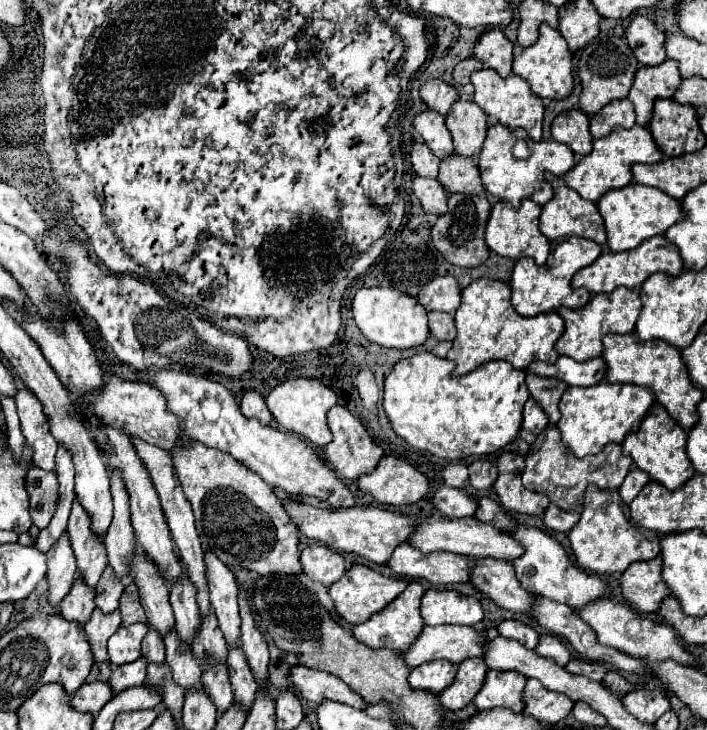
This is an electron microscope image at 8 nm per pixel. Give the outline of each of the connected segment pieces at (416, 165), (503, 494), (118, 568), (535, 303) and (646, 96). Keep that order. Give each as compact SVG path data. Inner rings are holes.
M414 143L412 151L410 151L410 161L412 161L412 169L414 169L416 175L436 179L438 167L440 167L440 159L426 145Z
M502 453L498 457L498 471L500 475L494 483L494 489L506 511L528 515L542 515L546 511L546 507L550 505L548 497L528 491L522 485L524 457L520 457L518 453Z
M108 469L108 473L110 473L110 491L114 499L114 519L106 533L104 543L108 551L108 565L122 579L126 575L128 559L134 553L136 537L134 537L132 523L130 523L130 503L128 503L124 483L120 479L120 471Z
M564 237L564 239L552 243L546 267L538 267L534 263L534 259L530 259L530 257L516 261L516 267L514 267L512 279L510 279L512 307L522 317L534 317L538 313L556 311L562 305L570 307L570 309L582 309L592 299L592 295L588 289L572 289L570 281L578 269L592 265L600 253L602 253L602 247L590 239Z
M666 61L660 67L640 67L634 77L634 85L630 89L628 99L636 107L636 123L648 125L652 117L652 105L656 99L670 99L678 89L682 77L676 61Z

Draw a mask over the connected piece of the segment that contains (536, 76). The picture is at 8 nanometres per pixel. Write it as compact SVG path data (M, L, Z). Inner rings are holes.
M546 23L540 25L540 39L536 45L524 49L518 57L514 57L514 75L528 81L530 89L540 95L542 99L564 99L574 89L574 77L572 77L572 53L568 51L568 45L564 37L548 27Z

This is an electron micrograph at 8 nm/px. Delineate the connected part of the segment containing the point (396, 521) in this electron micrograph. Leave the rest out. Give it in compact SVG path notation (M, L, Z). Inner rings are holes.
M286 503L284 509L292 517L292 521L298 525L298 529L310 539L316 539L336 551L356 553L360 557L370 559L376 565L386 565L390 561L394 547L398 547L398 543L408 541L408 537L416 531L414 519L402 513L380 509L380 507L358 507L356 505L350 509L326 511L326 509L316 509L316 507L302 505L302 503Z

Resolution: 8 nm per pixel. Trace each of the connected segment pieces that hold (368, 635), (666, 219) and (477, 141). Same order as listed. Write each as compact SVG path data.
M418 581L408 583L406 591L400 597L396 597L388 607L384 607L380 613L372 615L370 621L356 625L354 637L374 649L386 647L386 649L394 649L398 653L404 653L406 647L410 647L410 643L414 643L414 639L418 639L418 635L422 633L424 621L420 617L420 599L424 597L424 593L426 593L426 589L422 583L418 583Z
M630 183L624 189L612 189L608 191L600 201L598 201L600 215L606 225L608 233L608 247L612 251L630 251L636 249L642 241L666 233L668 227L678 223L684 213L682 213L682 203L674 201L670 195L662 193L660 189Z
M456 101L446 117L446 125L454 137L454 147L458 155L476 157L478 151L482 151L488 117L476 103Z

